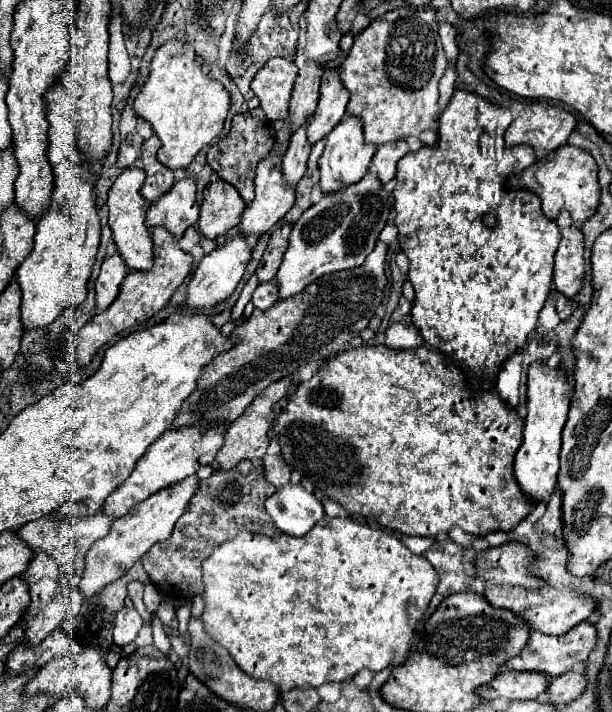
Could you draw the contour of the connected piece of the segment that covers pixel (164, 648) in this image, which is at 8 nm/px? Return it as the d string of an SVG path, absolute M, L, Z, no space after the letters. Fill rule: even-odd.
M153 614L153 646L165 656L169 656L169 652L171 652L169 636L163 632L163 622L159 620L157 614Z

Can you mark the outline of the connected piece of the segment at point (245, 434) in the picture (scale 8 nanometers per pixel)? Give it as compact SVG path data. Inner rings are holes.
M283 378L279 382L273 382L271 386L267 386L267 390L263 390L263 394L259 394L259 398L255 398L255 402L251 402L251 406L247 406L247 410L227 428L225 432L225 442L221 446L221 450L215 456L215 462L219 464L221 470L231 470L235 464L239 464L241 460L253 460L253 458L263 458L265 450L269 446L269 428L275 420L275 404L281 402L281 398L285 398L291 390L295 390L295 384L291 382L291 378Z

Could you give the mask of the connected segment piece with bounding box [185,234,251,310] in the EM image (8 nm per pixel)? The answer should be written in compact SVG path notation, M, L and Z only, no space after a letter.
M235 234L231 242L217 246L211 254L203 256L203 260L197 264L189 284L187 284L187 298L185 298L185 306L193 308L193 310L205 310L205 308L213 308L215 304L227 300L233 290L237 288L239 280L243 278L245 266L251 260L251 250L247 240L241 234Z

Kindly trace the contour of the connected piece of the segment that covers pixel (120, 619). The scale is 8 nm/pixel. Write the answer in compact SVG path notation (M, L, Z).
M123 608L121 612L117 612L113 622L113 646L123 648L131 644L137 632L141 630L141 626L143 626L143 620L135 608Z

